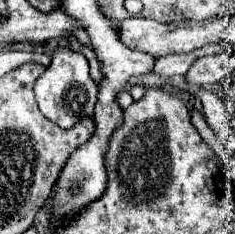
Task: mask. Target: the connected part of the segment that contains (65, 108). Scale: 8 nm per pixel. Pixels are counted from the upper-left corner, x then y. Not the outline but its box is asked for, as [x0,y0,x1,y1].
[35,49,97,129]

